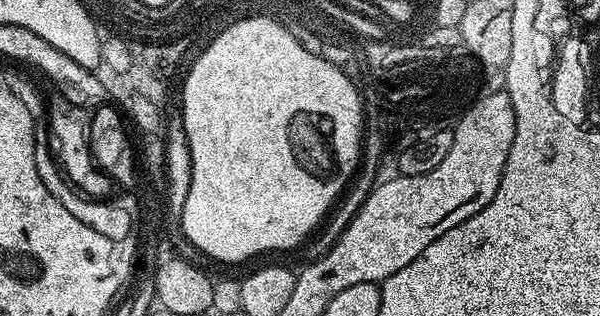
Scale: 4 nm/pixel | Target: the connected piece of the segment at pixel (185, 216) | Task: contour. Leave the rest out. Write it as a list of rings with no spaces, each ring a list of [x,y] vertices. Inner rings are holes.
[[[250,21],[235,26],[230,33],[218,39],[210,53],[199,62],[197,69],[189,70],[185,77],[180,113],[186,122],[184,128],[190,145],[190,187],[184,200],[184,208],[180,212],[180,227],[186,233],[187,240],[218,262],[242,262],[253,254],[264,253],[265,250],[290,250],[298,245],[301,247],[331,213],[332,207],[339,201],[340,195],[347,189],[358,169],[364,133],[364,102],[360,94],[358,98],[358,90],[354,87],[357,85],[343,70],[336,68],[328,60],[318,61],[318,58],[310,57],[278,26],[268,21]]]

